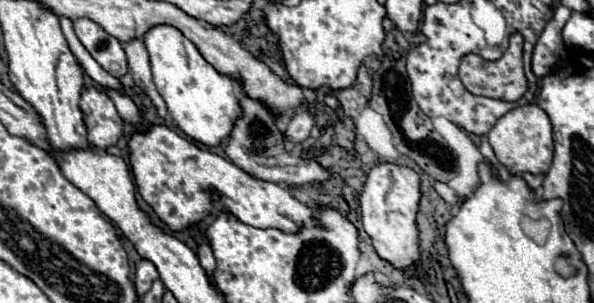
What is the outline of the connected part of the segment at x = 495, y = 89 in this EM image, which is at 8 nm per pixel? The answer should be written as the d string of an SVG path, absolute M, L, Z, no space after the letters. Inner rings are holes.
M512 33L508 49L496 61L488 61L488 59L474 55L474 53L466 55L460 63L460 79L462 79L464 87L472 95L502 99L502 101L518 101L526 93L524 89L528 85L528 81L524 77L524 67L522 67L522 43L524 43L524 37L520 33Z

